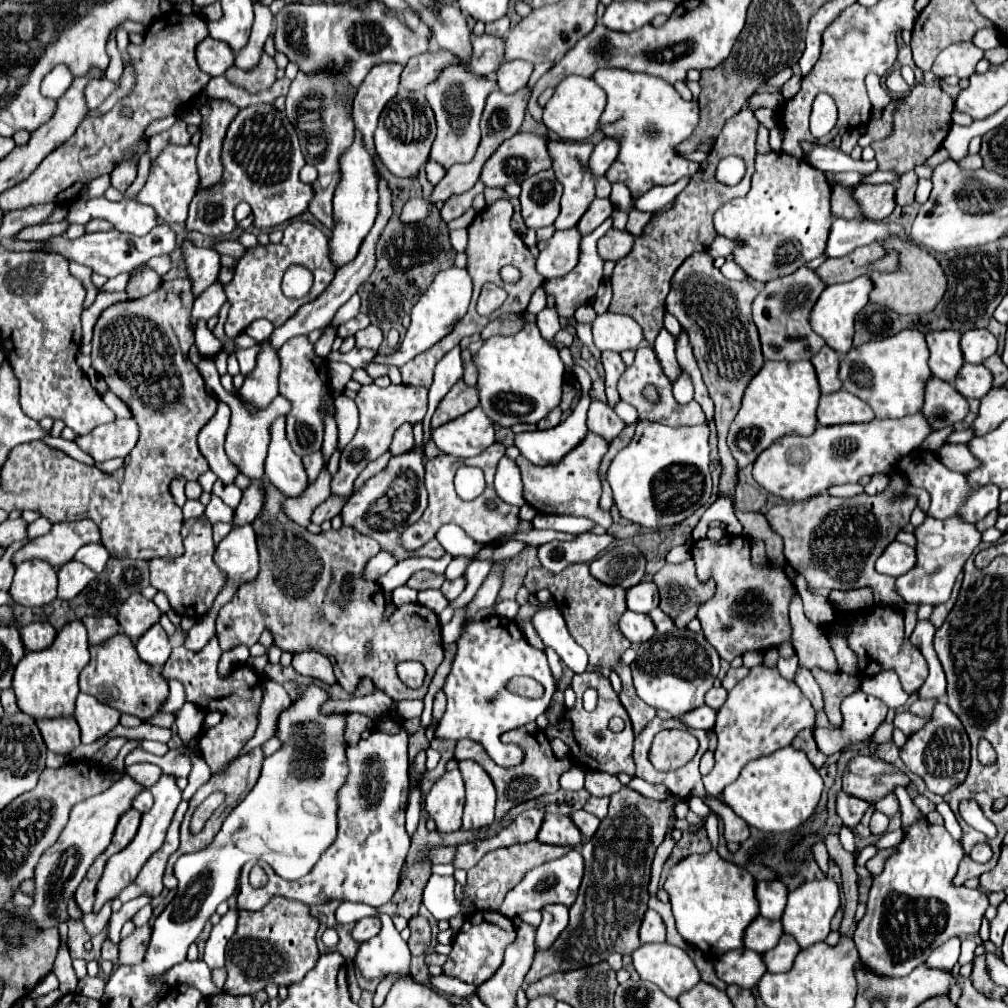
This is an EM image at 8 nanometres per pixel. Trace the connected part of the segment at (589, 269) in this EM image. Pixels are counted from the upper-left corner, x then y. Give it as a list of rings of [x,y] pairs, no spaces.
[[[608,218],[608,220],[606,220],[600,228],[596,228],[592,234],[584,236],[582,242],[580,242],[580,260],[578,260],[578,264],[574,266],[574,270],[570,270],[570,272],[568,272],[566,276],[562,276],[562,278],[550,278],[550,280],[546,280],[546,282],[542,284],[544,292],[556,300],[556,312],[558,312],[558,316],[562,316],[562,318],[572,318],[574,312],[576,312],[582,304],[588,304],[588,302],[596,296],[596,290],[598,290],[598,286],[600,286],[600,282],[602,282],[602,266],[604,266],[604,260],[602,260],[602,258],[598,256],[598,252],[596,252],[596,242],[598,242],[598,238],[600,238],[606,230],[610,230],[610,228],[612,228],[612,218]]]

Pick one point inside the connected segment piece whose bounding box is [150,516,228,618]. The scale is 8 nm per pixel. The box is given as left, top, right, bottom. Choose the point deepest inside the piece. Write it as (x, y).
(190, 588)

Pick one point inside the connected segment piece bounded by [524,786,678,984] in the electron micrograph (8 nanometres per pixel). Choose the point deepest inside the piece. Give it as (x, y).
(606, 917)

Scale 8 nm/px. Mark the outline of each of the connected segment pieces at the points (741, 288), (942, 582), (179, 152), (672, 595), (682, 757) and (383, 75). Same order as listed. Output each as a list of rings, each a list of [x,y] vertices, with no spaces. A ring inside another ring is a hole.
[[[702,250],[694,252],[686,258],[676,274],[672,276],[672,288],[666,298],[666,310],[678,318],[682,328],[688,330],[694,356],[698,360],[704,384],[708,386],[710,398],[716,404],[716,428],[718,428],[718,448],[720,462],[724,466],[720,478],[720,494],[730,494],[734,498],[736,484],[736,464],[726,446],[728,426],[738,414],[742,406],[742,396],[746,392],[746,384],[760,372],[764,366],[758,330],[752,322],[752,302],[758,296],[758,288],[750,282],[732,282],[722,276],[722,272],[714,266],[714,258]]]
[[[926,516],[922,526],[914,530],[918,540],[916,566],[896,580],[896,592],[906,602],[918,604],[942,604],[950,598],[956,576],[962,572],[964,562],[972,556],[976,546],[982,542],[982,532],[974,524],[964,520],[936,520]]]
[[[170,144],[168,148],[162,150],[162,154],[156,160],[156,166],[150,170],[148,182],[144,188],[138,192],[138,202],[152,206],[166,224],[182,224],[188,214],[188,204],[198,190],[198,166],[196,166],[196,156],[198,156],[198,146],[186,144],[186,146],[174,146]]]
[[[692,558],[680,564],[664,564],[664,568],[654,574],[654,584],[658,586],[660,592],[660,610],[666,612],[670,618],[674,618],[676,626],[686,626],[698,614],[698,608],[706,604],[710,596],[714,596],[716,592],[716,588],[712,588],[710,584],[698,582]]]
[[[666,729],[655,736],[649,759],[659,771],[676,770],[692,760],[698,747],[698,740],[686,730]]]
[[[378,64],[370,70],[370,74],[364,78],[364,82],[358,88],[358,94],[354,98],[354,122],[356,130],[362,134],[364,148],[370,152],[372,160],[376,160],[374,150],[374,130],[378,124],[378,116],[388,104],[390,98],[398,92],[398,80],[400,80],[402,66],[398,64]]]

